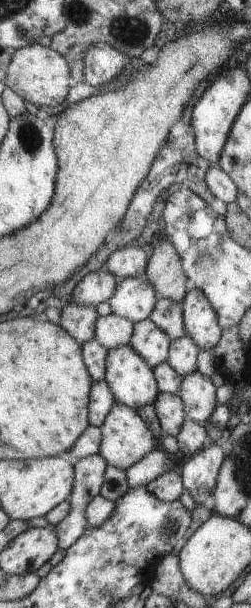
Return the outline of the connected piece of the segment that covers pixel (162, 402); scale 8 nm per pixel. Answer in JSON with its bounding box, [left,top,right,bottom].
[153,393,187,436]

